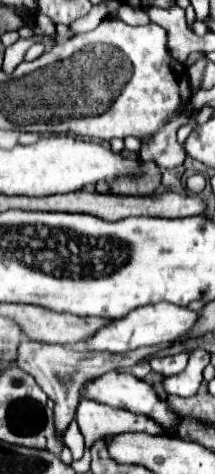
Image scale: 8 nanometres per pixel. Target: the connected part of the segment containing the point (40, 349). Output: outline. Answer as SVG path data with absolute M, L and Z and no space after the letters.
M23 340L19 346L19 358L17 358L17 366L25 368L25 372L29 372L37 384L45 390L45 394L49 398L55 400L55 428L59 434L65 432L65 428L69 426L69 422L75 416L75 408L79 404L79 394L81 388L89 382L95 380L99 376L103 376L105 372L111 370L125 370L129 366L135 366L137 362L141 362L143 358L151 356L153 352L161 350L165 346L155 346L155 348L139 348L133 352L121 352L121 354L113 354L113 352L89 352L83 348L73 348L73 346L59 346L59 344L43 344L43 342L33 342L33 340Z

